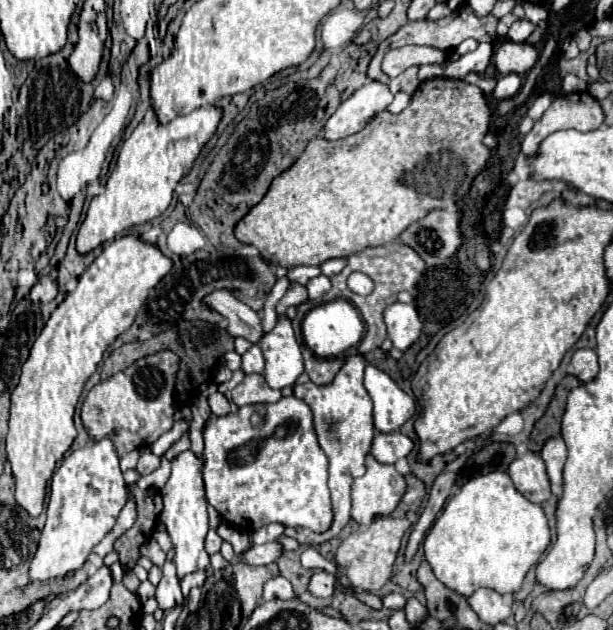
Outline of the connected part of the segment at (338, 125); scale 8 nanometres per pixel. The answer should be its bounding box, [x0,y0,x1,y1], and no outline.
[323,82,393,140]

